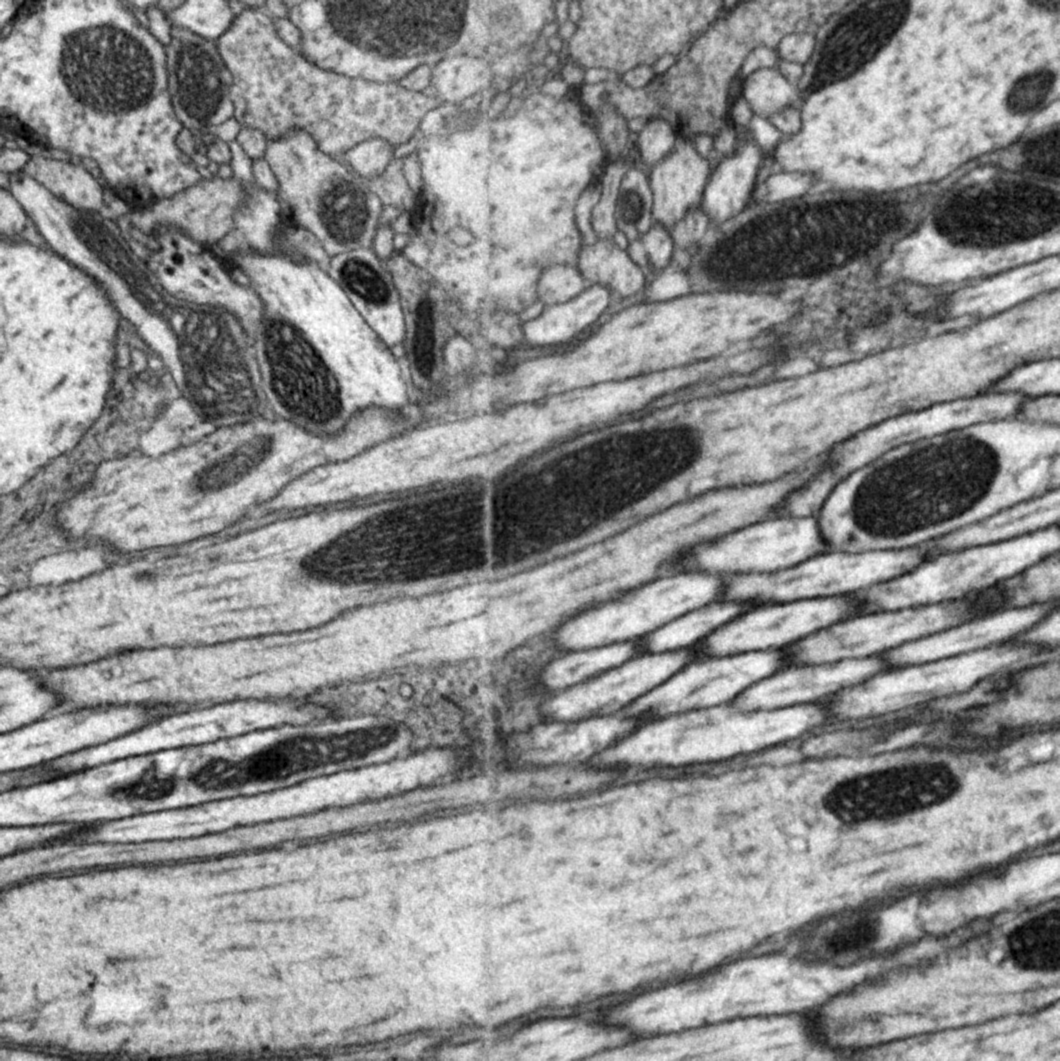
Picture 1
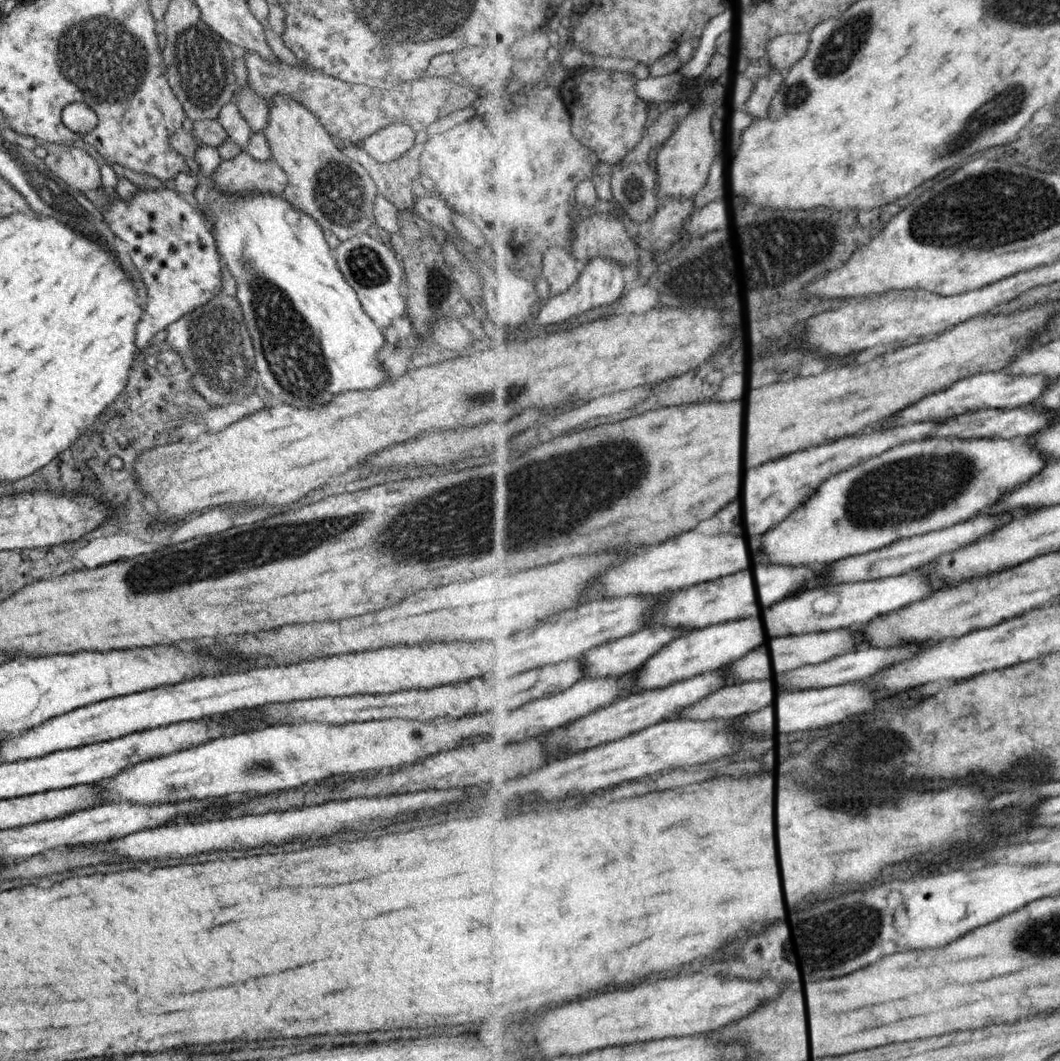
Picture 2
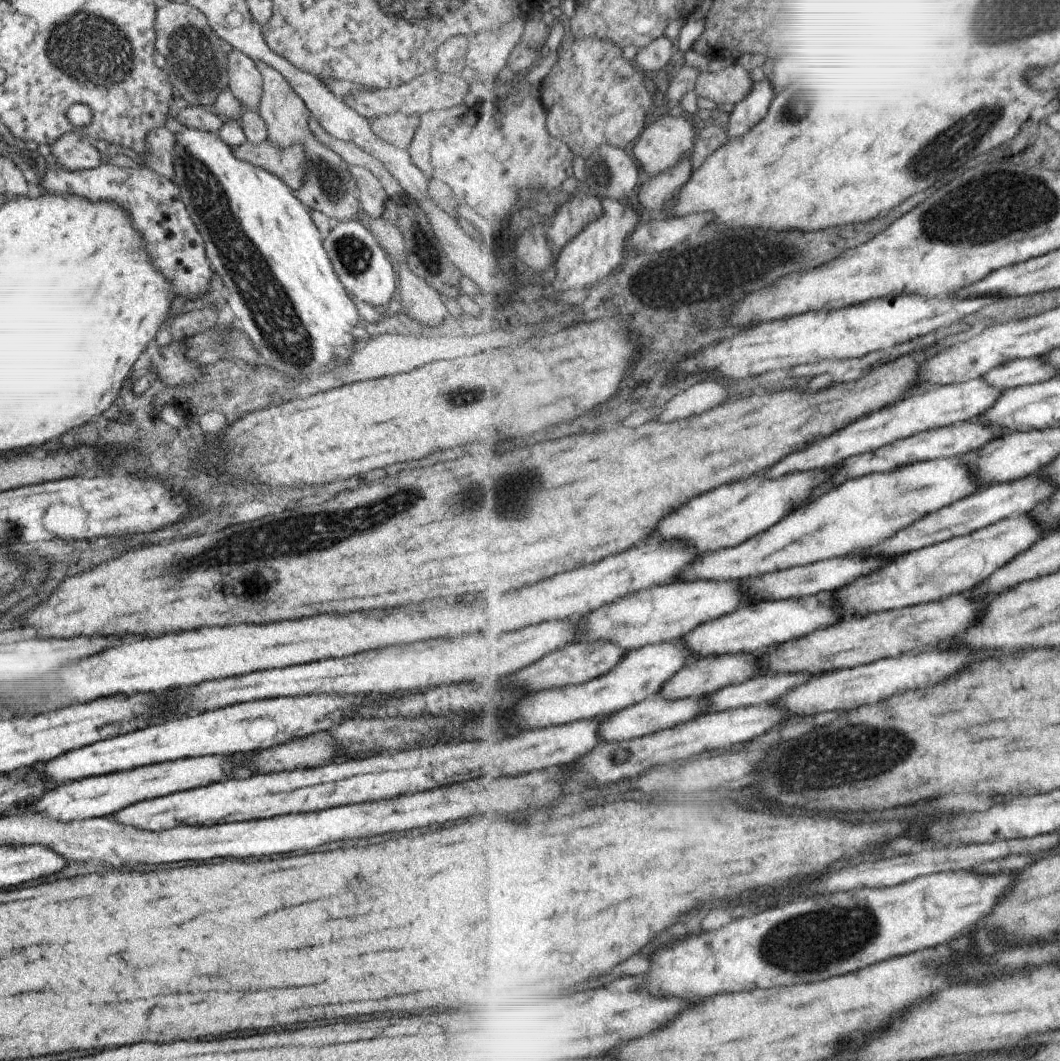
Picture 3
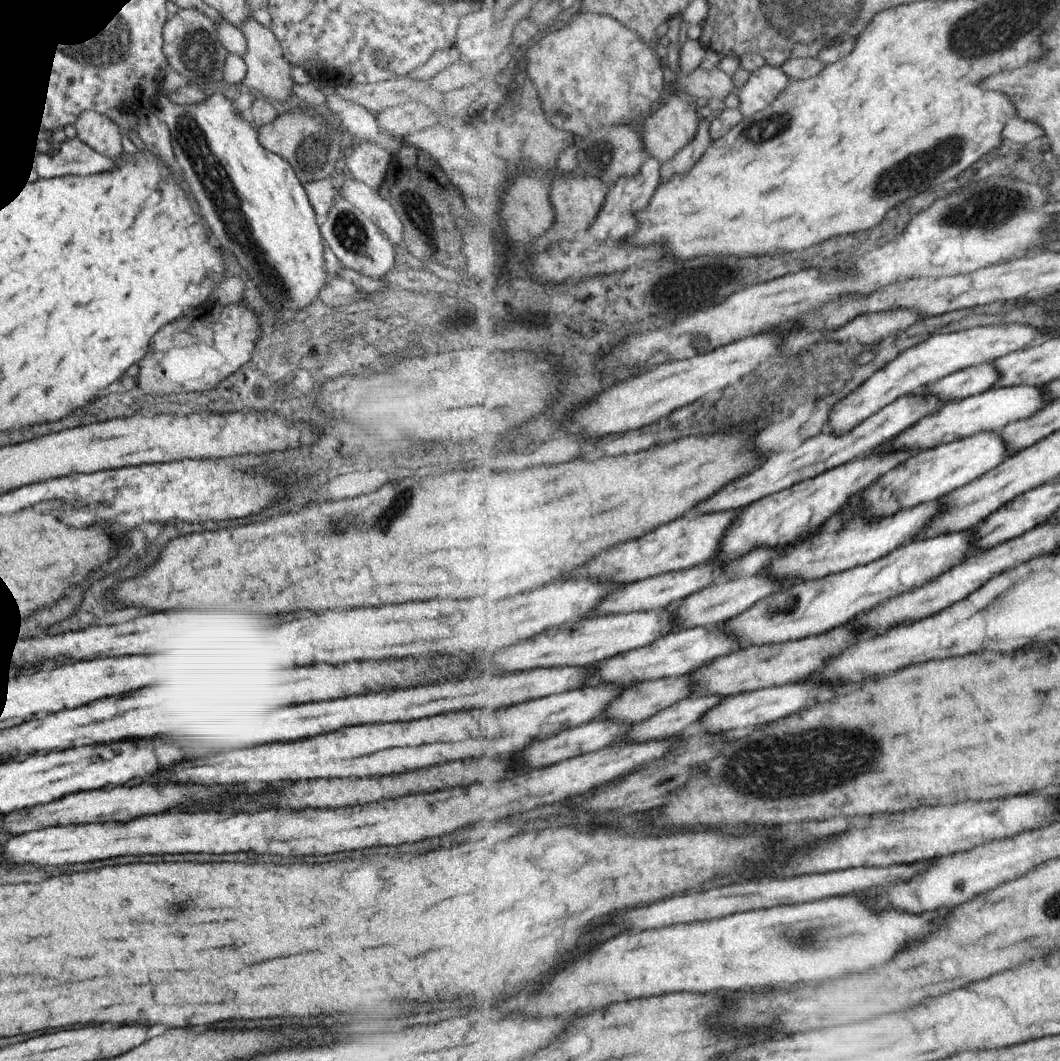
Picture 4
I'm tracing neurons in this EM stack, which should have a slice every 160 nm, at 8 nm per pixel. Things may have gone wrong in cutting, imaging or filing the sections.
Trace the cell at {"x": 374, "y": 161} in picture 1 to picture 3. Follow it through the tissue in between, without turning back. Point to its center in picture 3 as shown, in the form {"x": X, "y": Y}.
{"x": 398, "y": 130}

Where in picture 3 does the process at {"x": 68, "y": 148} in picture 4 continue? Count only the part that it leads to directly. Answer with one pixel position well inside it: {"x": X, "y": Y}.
{"x": 174, "y": 246}

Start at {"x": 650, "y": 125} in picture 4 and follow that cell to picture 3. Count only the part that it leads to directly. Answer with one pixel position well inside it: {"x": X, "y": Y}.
{"x": 668, "y": 139}

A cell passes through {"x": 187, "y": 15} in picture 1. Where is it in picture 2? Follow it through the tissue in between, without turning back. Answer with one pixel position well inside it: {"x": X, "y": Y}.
{"x": 223, "y": 12}

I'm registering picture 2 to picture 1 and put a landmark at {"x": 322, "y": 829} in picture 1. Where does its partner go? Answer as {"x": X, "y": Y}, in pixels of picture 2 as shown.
{"x": 326, "y": 829}

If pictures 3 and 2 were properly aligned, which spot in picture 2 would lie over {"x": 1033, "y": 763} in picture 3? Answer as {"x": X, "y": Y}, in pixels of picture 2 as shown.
{"x": 1028, "y": 763}

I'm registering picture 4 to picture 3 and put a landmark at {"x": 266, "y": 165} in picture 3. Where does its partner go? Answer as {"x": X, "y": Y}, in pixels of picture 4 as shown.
{"x": 268, "y": 159}

